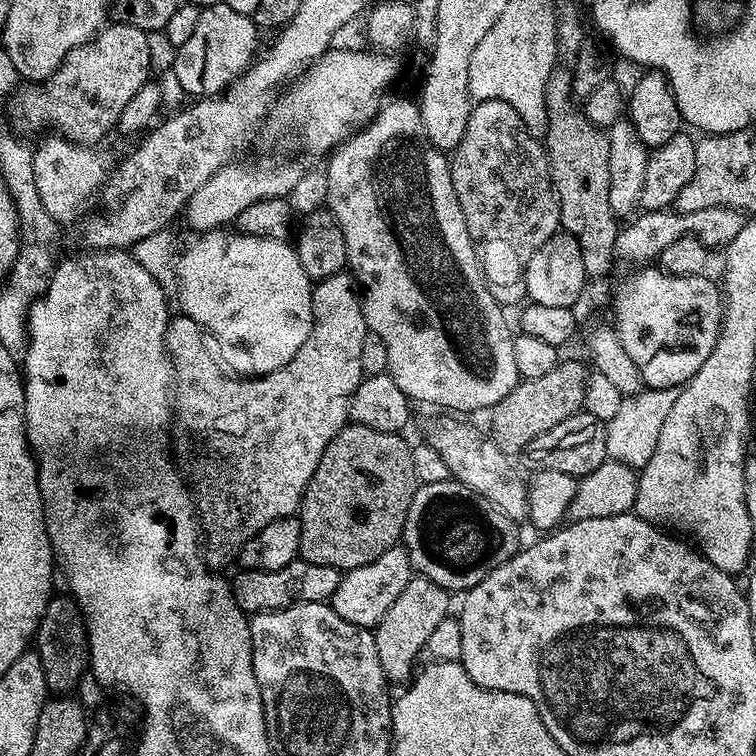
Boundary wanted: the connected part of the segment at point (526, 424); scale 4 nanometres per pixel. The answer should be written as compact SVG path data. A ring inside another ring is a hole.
M566 358L545 377L523 379L516 384L514 390L490 410L490 435L498 448L511 456L518 456L518 453L521 455L538 434L544 434L546 430L581 411L588 377L585 368L582 363Z

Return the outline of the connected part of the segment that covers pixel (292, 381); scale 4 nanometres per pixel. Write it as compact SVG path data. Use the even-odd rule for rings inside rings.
M327 276L315 285L312 307L318 315L311 334L289 364L257 375L257 380L235 380L227 376L204 341L205 329L194 318L177 314L168 321L164 343L168 345L175 387L180 387L180 416L192 435L193 452L188 460L192 471L190 480L197 489L208 488L208 492L198 492L198 512L202 517L202 544L209 565L220 566L216 564L226 563L231 556L233 559L258 529L299 509L300 497L326 446L349 423L348 404L365 377L360 359L363 340L369 333L361 297L352 293L357 291L357 281L349 276Z

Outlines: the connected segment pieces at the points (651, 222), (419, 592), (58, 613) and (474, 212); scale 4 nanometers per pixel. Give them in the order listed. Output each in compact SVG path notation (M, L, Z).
M659 208L653 212L641 211L641 216L629 219L628 225L621 227L616 234L614 256L617 261L625 260L632 266L648 266L653 263L670 242L683 236L697 236L708 249L723 249L742 230L746 223L745 213L738 208L707 208L693 212L678 212L672 208Z
M416 574L410 582L406 582L406 590L398 594L394 606L386 610L386 614L374 629L378 660L382 662L382 670L387 680L408 682L413 679L414 669L417 667L416 659L421 659L426 638L430 638L430 633L444 620L449 619L448 599L450 599L448 589L430 578Z
M56 594L49 600L40 624L36 628L34 651L42 662L49 693L71 693L89 671L88 631L84 625L84 616L80 613L80 607L76 605L71 595Z
M484 100L480 103L473 103L470 122L466 122L466 134L462 134L462 142L456 147L456 151L451 153L450 167L452 170L452 185L456 191L458 202L462 206L462 214L466 218L468 233L472 243L476 246L476 254L480 257L480 266L484 270L484 276L488 280L488 289L494 294L494 298L502 306L516 304L521 299L527 297L526 290L526 266L530 258L534 258L536 251L547 242L557 232L560 227L560 204L556 201L556 191L552 189L552 171L548 169L548 153L545 145L528 133L527 126L524 125L523 118L518 114L518 110L510 102L502 100Z

